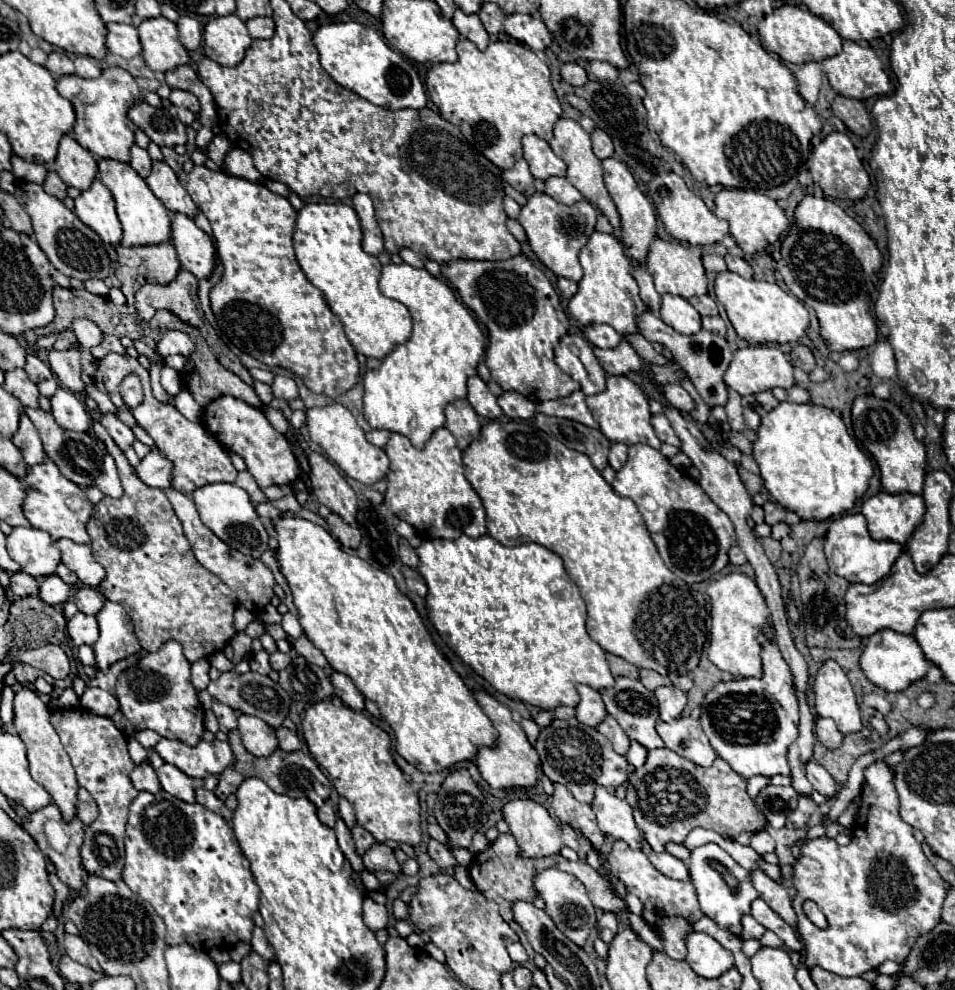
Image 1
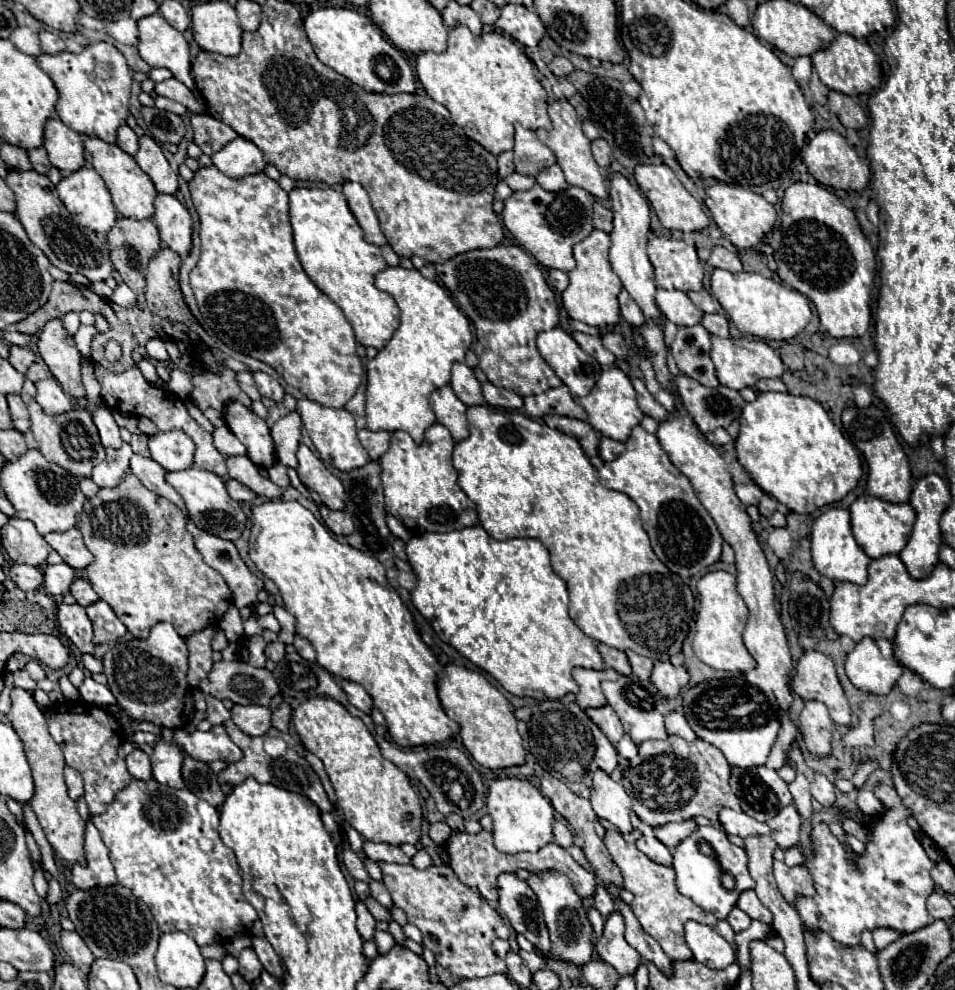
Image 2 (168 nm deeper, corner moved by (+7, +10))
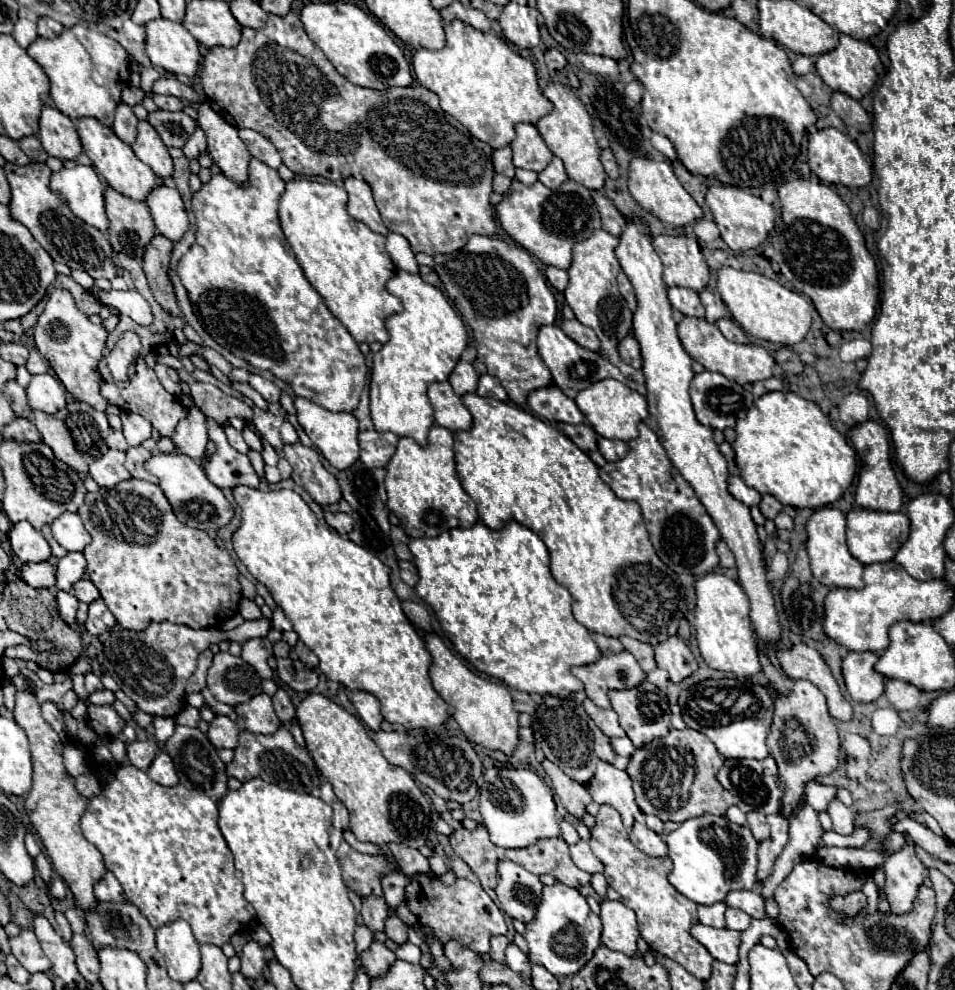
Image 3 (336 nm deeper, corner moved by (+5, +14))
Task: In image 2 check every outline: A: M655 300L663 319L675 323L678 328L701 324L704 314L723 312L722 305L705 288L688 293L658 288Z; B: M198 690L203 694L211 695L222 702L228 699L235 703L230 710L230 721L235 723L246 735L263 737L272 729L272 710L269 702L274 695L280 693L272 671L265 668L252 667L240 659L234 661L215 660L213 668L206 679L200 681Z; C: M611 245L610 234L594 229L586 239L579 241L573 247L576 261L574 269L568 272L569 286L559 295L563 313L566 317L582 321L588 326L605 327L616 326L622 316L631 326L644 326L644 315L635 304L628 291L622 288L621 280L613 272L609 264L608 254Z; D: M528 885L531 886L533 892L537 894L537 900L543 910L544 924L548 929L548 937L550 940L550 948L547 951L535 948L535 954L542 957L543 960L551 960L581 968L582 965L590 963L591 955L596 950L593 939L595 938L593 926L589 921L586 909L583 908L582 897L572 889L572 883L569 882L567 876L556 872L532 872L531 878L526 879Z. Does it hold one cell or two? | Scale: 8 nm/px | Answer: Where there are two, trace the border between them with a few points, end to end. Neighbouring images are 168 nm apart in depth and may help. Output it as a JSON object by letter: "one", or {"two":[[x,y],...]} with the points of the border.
{"A":{"two":[[688,293],[688,298],[704,313]]},"B":{"two":[[235,704],[262,704],[268,706]]},"C":{"two":[[621,287],[617,293],[620,316]]},"D":"one"}

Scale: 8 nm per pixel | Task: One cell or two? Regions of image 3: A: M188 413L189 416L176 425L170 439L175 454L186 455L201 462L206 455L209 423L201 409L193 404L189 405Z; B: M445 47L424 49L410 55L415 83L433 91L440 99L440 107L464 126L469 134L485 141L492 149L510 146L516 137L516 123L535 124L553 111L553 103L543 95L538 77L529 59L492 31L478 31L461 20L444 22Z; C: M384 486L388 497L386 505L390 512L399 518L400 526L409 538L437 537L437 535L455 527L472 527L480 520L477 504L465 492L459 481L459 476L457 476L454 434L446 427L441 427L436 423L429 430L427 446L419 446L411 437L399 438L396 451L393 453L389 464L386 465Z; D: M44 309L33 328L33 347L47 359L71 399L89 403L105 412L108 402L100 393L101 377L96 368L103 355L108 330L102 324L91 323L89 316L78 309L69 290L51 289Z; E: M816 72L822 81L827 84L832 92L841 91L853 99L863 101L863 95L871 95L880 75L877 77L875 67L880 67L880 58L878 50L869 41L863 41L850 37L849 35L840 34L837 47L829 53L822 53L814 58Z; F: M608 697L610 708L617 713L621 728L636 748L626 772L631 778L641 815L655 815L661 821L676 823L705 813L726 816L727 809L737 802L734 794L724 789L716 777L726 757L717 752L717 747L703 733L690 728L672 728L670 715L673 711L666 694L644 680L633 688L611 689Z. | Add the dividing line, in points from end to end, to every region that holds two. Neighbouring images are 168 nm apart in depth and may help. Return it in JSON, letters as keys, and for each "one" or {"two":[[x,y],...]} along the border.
{"A":"one","B":"one","C":"one","D":"one","E":"one","F":{"two":[[671,727],[662,736],[656,736],[636,748]]}}

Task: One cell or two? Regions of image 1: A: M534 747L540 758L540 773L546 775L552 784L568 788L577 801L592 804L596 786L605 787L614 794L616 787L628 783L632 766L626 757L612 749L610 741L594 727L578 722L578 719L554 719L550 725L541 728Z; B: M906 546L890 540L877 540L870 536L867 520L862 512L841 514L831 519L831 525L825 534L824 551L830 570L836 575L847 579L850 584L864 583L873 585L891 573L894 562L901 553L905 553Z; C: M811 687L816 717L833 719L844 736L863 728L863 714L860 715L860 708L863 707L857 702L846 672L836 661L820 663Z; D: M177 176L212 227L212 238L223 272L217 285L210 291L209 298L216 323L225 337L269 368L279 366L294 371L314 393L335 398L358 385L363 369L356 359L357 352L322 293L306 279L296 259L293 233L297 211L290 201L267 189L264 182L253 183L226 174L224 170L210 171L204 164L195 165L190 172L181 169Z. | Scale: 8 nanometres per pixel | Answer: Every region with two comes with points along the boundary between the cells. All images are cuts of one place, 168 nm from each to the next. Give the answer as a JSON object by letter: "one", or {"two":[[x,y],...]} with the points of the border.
{"A":"one","B":"one","C":"one","D":"one"}

